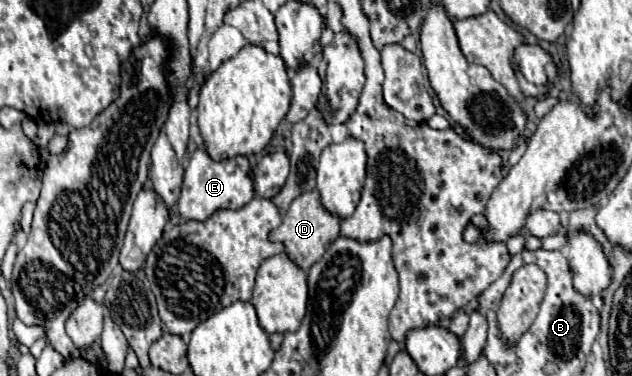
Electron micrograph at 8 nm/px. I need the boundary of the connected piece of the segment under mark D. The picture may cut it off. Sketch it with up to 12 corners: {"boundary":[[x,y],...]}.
{"boundary":[[318,190],[300,194],[272,230],[308,272],[340,236]]}

